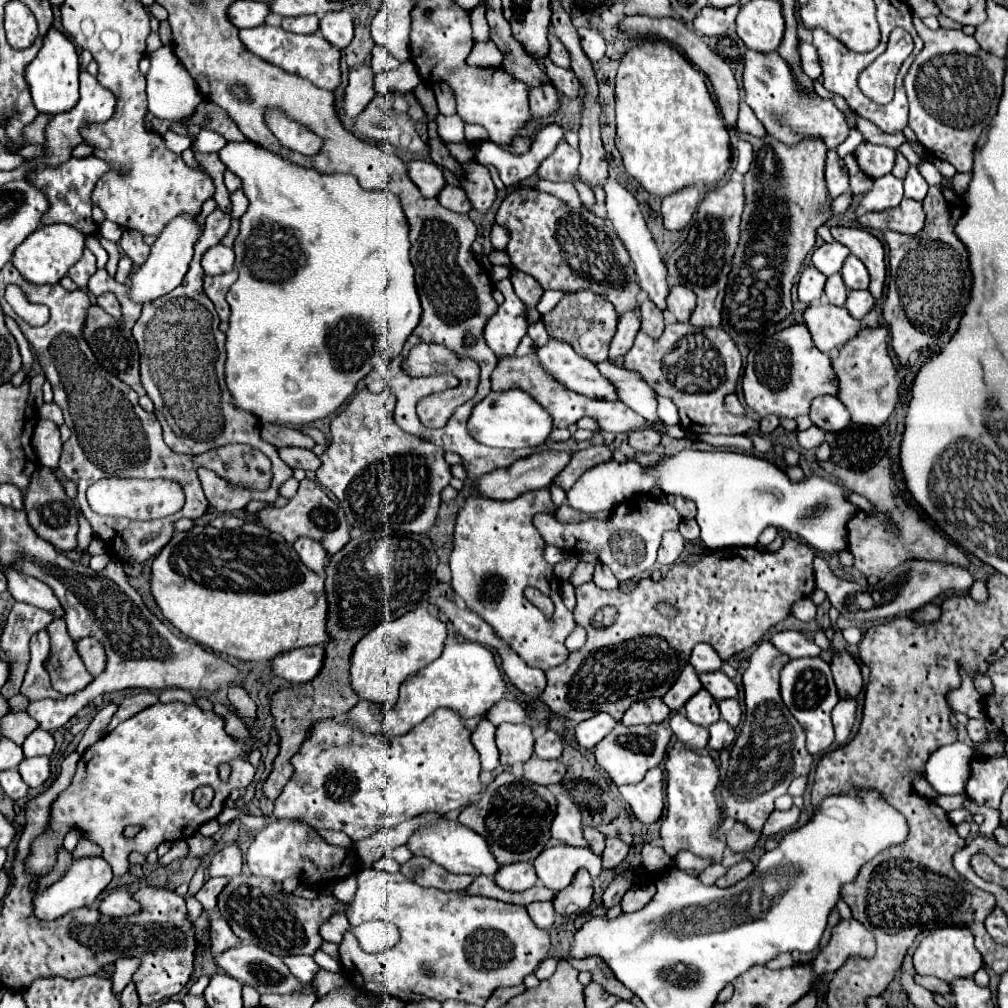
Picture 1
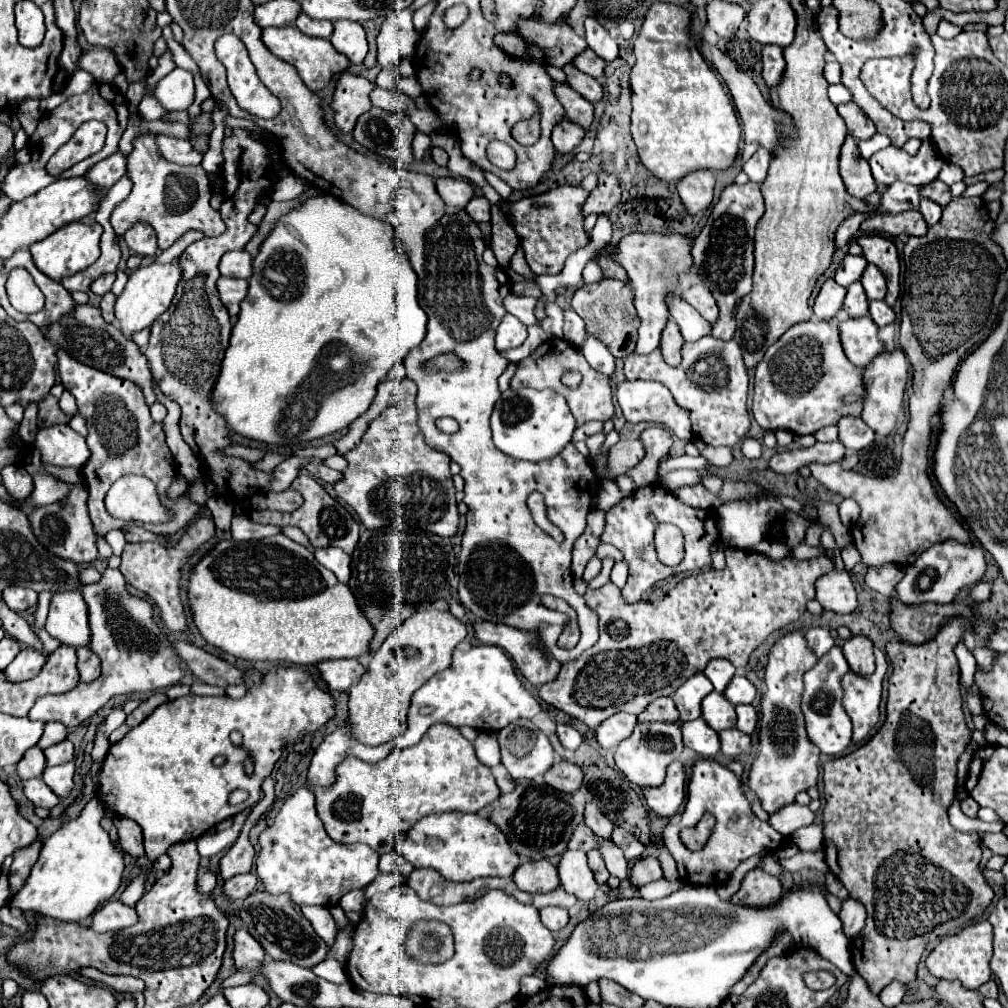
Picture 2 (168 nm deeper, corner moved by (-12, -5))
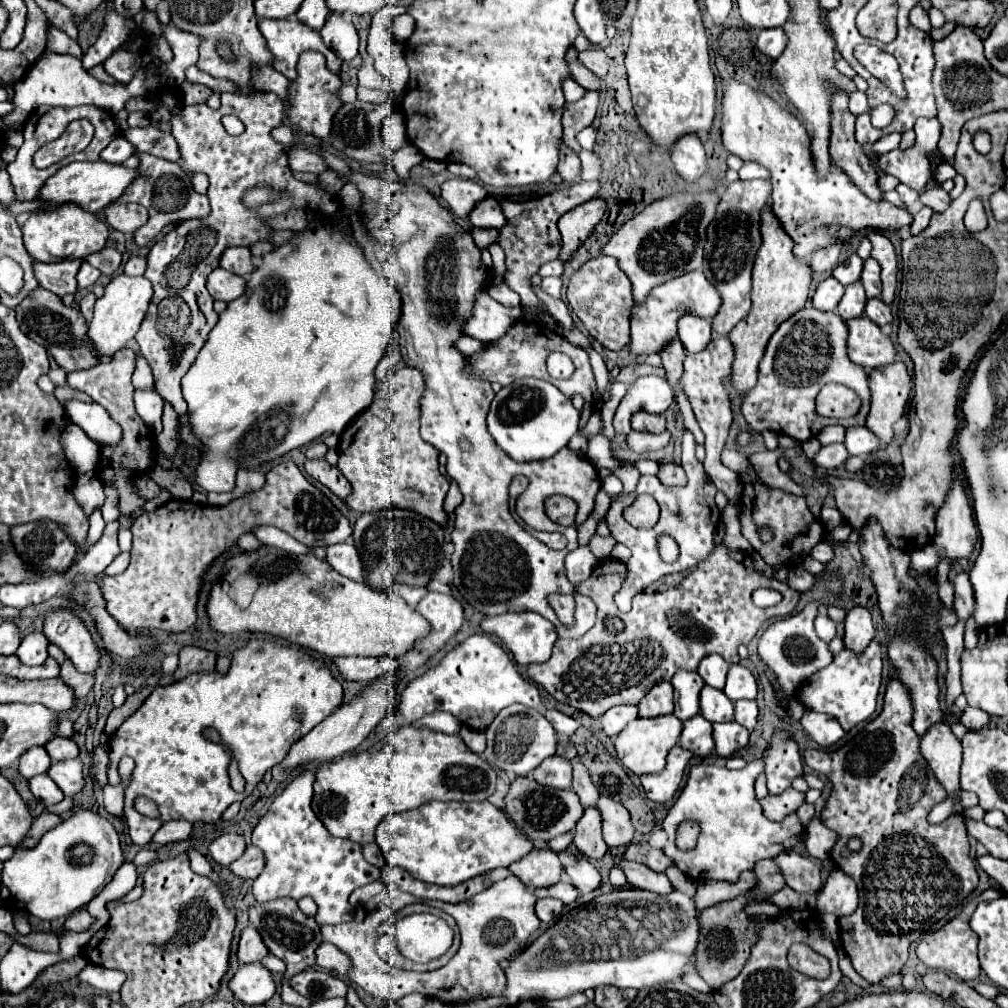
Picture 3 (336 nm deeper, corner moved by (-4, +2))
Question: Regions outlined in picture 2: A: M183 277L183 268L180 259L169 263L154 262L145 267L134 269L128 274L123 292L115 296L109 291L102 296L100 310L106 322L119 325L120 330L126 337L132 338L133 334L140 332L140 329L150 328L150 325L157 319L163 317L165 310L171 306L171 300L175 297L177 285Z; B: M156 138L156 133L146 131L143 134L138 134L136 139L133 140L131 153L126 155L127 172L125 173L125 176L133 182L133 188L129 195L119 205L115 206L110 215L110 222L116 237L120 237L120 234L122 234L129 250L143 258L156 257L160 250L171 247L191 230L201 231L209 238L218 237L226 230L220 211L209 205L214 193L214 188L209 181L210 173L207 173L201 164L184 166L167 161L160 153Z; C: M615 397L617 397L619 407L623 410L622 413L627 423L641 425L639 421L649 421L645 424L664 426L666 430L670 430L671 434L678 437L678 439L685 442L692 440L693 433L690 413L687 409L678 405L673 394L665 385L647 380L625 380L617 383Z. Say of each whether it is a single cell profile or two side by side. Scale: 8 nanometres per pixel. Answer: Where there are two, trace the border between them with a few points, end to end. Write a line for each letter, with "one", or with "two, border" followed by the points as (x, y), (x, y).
A: two, border (117, 296), (113, 306), (113, 315), (117, 319), (118, 324)
B: two, border (122, 234), (135, 222), (146, 222), (155, 233), (156, 246), (159, 250)
C: one

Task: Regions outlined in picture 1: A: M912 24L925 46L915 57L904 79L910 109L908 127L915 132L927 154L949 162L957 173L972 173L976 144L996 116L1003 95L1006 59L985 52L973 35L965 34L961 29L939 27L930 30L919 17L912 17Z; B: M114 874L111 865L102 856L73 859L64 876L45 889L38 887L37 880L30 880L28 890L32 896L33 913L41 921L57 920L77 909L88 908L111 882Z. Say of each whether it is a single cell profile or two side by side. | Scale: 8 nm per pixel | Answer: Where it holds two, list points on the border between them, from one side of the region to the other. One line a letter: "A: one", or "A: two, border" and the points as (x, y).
A: one
B: one

